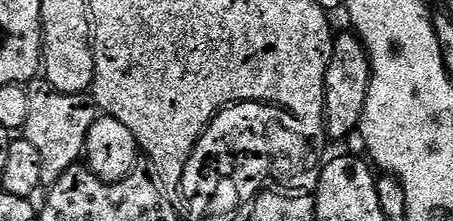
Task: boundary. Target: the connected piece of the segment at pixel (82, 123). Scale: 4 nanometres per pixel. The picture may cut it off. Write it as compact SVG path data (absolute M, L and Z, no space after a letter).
M44 77L30 80L26 92L28 125L24 128L24 137L32 141L32 146L40 152L42 187L48 189L83 158L86 138L100 112L94 106L93 98L60 93L60 89L56 89Z

